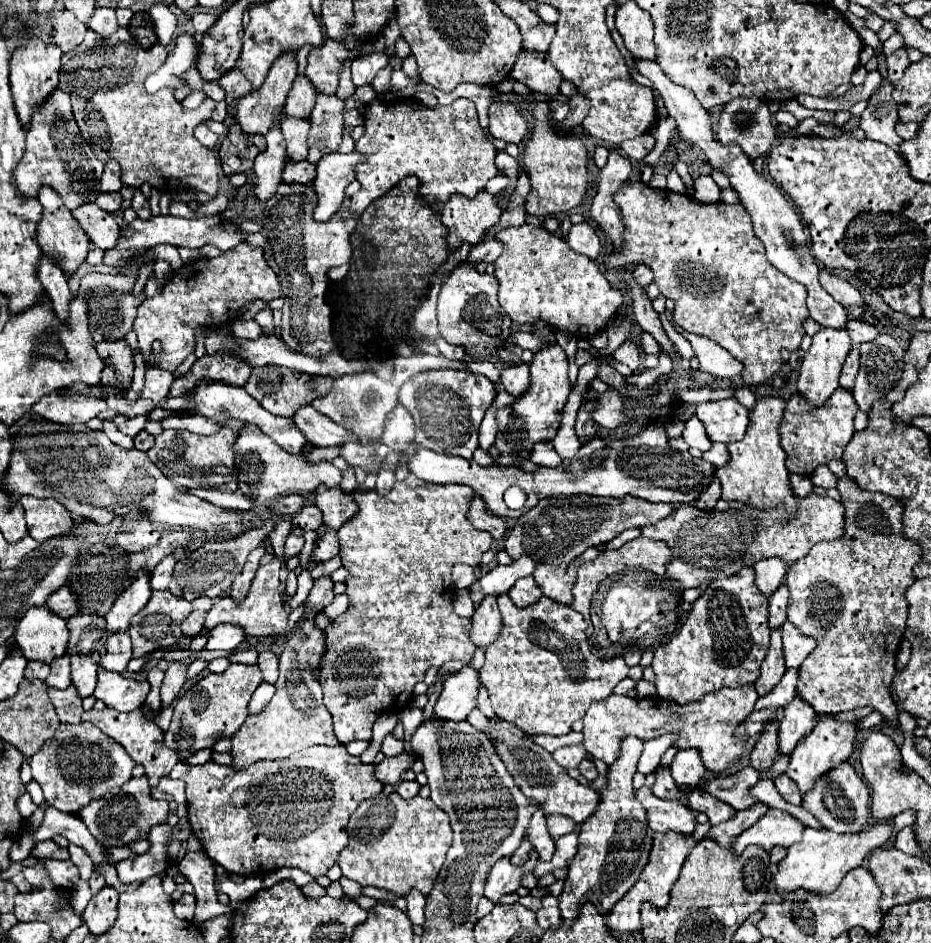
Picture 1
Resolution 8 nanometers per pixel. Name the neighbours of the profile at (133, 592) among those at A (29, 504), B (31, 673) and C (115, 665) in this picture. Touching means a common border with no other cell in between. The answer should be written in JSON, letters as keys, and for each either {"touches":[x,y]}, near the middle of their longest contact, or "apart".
{"A":"apart","B":"apart","C":{"touches":[117,632]}}

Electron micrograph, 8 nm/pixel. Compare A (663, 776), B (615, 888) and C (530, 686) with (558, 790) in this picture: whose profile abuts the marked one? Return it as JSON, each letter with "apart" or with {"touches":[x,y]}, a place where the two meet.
{"A":"apart","B":{"touches":[596,809]},"C":{"touches":[515,726]}}

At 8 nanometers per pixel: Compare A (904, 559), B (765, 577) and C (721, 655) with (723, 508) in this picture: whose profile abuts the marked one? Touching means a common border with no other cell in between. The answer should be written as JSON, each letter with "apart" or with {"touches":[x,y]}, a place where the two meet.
{"A":{"touches":[827,540]},"B":{"touches":[771,557]},"C":{"touches":[729,575]}}

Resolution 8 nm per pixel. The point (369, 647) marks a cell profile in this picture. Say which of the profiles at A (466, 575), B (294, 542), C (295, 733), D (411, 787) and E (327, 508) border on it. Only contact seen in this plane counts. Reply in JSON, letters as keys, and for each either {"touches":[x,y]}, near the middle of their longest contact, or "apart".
{"A":{"touches":[452,569]},"B":"apart","C":{"touches":[329,713]},"D":"apart","E":{"touches":[353,516]}}

